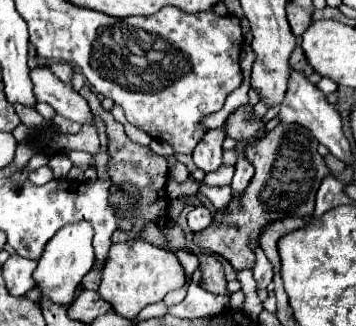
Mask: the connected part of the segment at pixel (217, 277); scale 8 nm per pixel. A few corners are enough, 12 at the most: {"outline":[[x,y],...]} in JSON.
{"outline":[[195,253],[203,273],[201,287],[229,295],[221,261]]}

